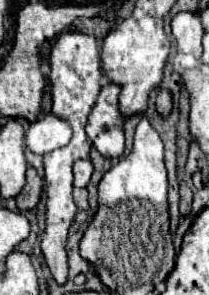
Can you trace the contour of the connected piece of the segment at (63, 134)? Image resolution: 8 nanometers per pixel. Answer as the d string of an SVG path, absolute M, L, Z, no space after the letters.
M44 114L30 124L24 142L34 154L48 154L56 148L66 146L70 138L72 138L72 128L64 120L52 114Z

